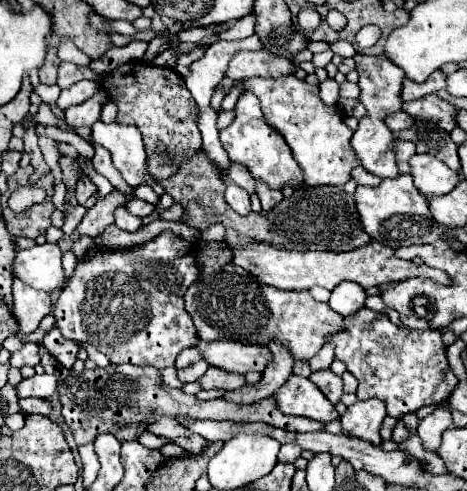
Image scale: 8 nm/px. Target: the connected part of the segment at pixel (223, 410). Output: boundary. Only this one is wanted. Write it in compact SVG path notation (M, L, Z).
M43 346L39 348L41 364L47 374L57 374L57 392L59 402L63 406L63 418L73 432L77 446L95 442L95 438L103 432L113 434L119 442L137 440L139 434L147 432L147 426L157 420L157 416L189 416L191 420L231 420L231 422L265 422L277 428L285 428L291 432L315 432L321 430L321 422L301 416L285 416L279 412L273 396L239 406L227 402L225 398L203 402L197 396L189 396L177 388L171 388L161 382L161 374L157 368L149 366L131 366L131 364L109 364L107 368L83 370L75 374L63 368Z

